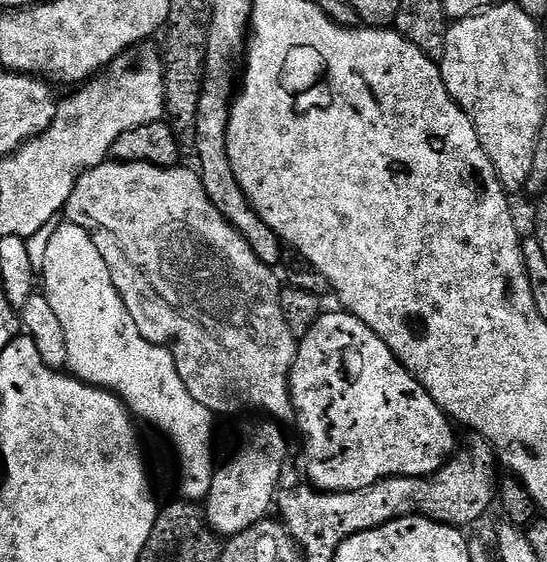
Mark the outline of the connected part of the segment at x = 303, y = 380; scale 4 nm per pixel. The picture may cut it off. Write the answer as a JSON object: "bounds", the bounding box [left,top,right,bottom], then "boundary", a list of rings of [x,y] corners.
{"bounds":[291,312,457,493],"boundary":[[[324,312],[317,319],[317,323],[313,323],[313,327],[299,341],[299,350],[291,368],[291,402],[295,404],[297,426],[299,425],[304,439],[307,440],[306,480],[314,488],[328,493],[352,493],[378,481],[384,481],[387,477],[428,477],[437,472],[457,448],[455,433],[451,430],[452,422],[437,402],[427,394],[425,387],[421,387],[419,380],[395,358],[391,348],[369,326],[361,323],[361,319],[357,319],[351,313],[338,312]]]}

